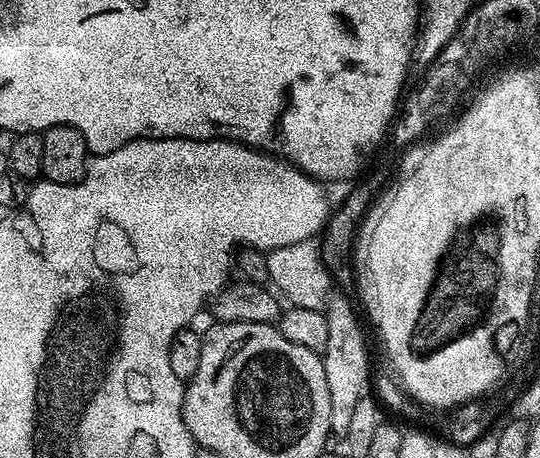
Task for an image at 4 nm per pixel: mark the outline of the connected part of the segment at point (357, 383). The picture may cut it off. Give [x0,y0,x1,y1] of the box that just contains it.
[321,296,372,438]

